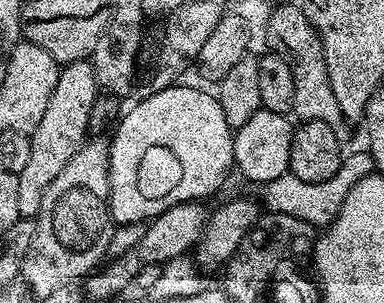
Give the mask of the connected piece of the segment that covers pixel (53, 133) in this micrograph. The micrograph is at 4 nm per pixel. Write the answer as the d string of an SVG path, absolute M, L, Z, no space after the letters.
M89 61L67 62L59 69L56 88L52 88L52 96L48 100L48 109L40 124L36 124L33 134L29 135L31 152L28 164L18 175L16 193L20 200L19 219L37 219L44 192L64 172L64 164L76 156L76 152L87 141L86 129L90 126L90 113L94 110L94 101L100 95L98 80L94 76L94 67Z

